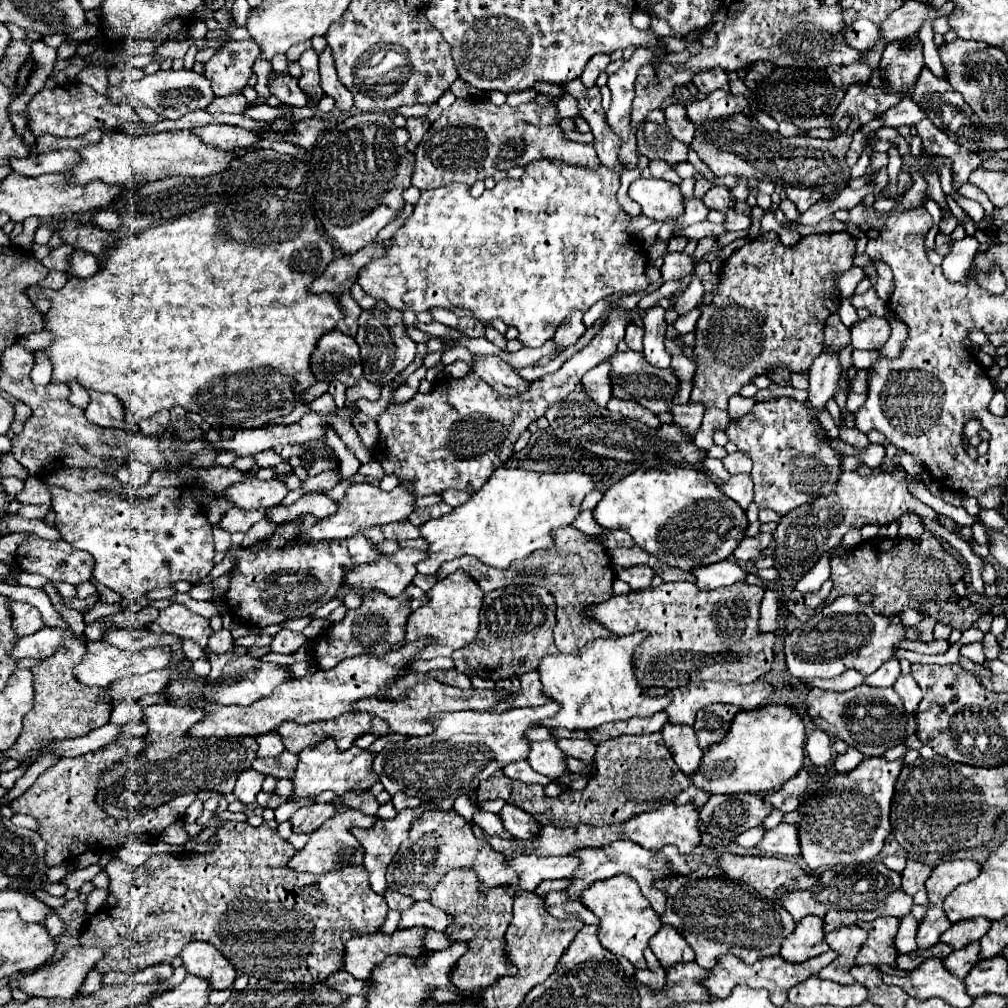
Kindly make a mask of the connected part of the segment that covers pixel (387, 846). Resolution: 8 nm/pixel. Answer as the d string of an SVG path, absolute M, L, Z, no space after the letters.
M423 804L415 809L400 810L394 820L376 818L372 828L368 830L352 828L352 834L364 848L364 866L370 874L370 886L376 894L384 894L386 868L398 852L400 844L406 840L408 828L414 818L419 818L426 808L427 804Z

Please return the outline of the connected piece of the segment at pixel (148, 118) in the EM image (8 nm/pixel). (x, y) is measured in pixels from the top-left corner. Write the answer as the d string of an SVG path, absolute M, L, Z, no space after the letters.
M136 103L134 110L136 111L140 120L144 121L145 123L154 124L158 122L158 114L156 114L156 112L154 112L152 109Z

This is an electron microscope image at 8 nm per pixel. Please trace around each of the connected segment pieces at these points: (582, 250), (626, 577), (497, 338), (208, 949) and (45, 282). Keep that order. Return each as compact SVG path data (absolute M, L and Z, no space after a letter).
M536 160L524 166L524 178L512 180L512 178L504 178L502 182L496 184L496 188L486 190L480 198L472 198L470 196L470 188L458 182L450 182L446 186L434 188L434 190L424 190L420 200L414 206L414 212L406 218L404 226L400 226L396 230L396 234L392 236L392 244L388 246L388 250L384 252L382 258L370 262L368 266L364 266L360 270L360 286L366 294L374 296L376 300L384 300L390 308L396 310L412 310L412 312L424 312L430 308L446 308L452 310L456 306L468 308L472 310L474 318L482 320L482 322L494 322L496 318L500 318L506 326L514 326L518 328L518 340L524 346L530 348L538 348L542 346L546 340L552 338L552 334L556 332L556 328L572 314L572 312L586 312L592 304L596 304L602 298L608 298L612 294L618 292L628 292L628 294L638 294L644 292L650 286L650 280L646 276L646 266L648 266L648 256L644 252L644 248L640 246L640 242L633 236L628 234L628 224L630 224L630 216L620 208L620 204L616 202L616 192L620 188L620 174L600 166L598 170L588 170L584 166L574 166L574 164L566 164L562 160Z
M614 566L614 574L616 574L616 578L622 578L632 590L650 588L650 580L654 576L654 572L650 568L646 568L646 566L634 566L634 568Z
M484 324L484 328L486 328L486 338L490 340L490 342L494 342L498 348L506 348L506 338L496 330L496 328L492 328L490 324Z
M190 942L178 956L186 972L206 980L212 990L232 988L236 970L214 946L206 942Z
M50 272L46 278L37 283L42 288L62 288L66 284L66 274L64 272Z

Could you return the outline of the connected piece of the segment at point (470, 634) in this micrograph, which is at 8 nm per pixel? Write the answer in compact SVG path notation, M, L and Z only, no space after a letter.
M454 572L450 576L446 576L444 580L436 582L430 590L428 590L428 604L420 606L416 612L412 612L408 616L406 622L406 640L418 640L418 638L434 638L434 644L426 644L424 650L420 650L420 658L438 658L438 656L452 656L454 650L464 648L466 644L470 644L476 638L476 630L478 630L478 614L482 608L482 598L484 592L480 590L480 586L476 586L476 582L472 582L472 578L468 578L468 574Z

